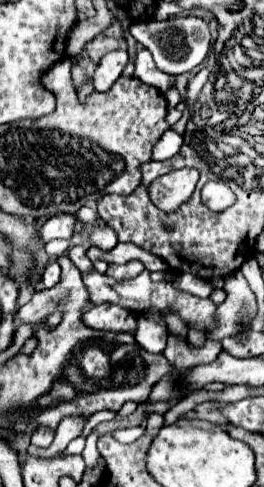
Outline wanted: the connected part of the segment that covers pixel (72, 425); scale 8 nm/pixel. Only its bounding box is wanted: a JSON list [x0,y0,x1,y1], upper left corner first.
[28,417,90,457]

